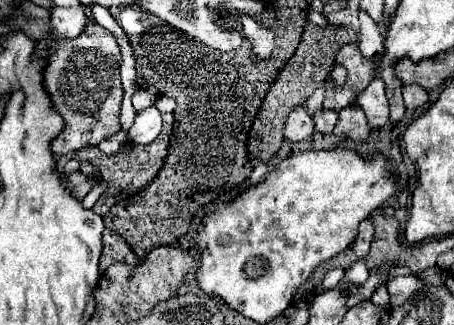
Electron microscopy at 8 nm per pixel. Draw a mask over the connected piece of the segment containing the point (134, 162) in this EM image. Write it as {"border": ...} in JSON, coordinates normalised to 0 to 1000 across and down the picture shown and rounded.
{"border":[[[361,351],[361,394],[352,406],[352,425],[344,425],[339,437],[322,443],[322,449],[308,449],[308,443],[295,443],[295,437],[278,437],[264,468],[256,468],[251,480],[238,480],[229,474],[220,455],[211,449],[194,449],[185,462],[176,462],[167,474],[167,486],[176,498],[198,498],[207,505],[216,523],[220,523],[220,548],[238,554],[242,572],[238,585],[225,597],[225,609],[216,609],[216,622],[207,628],[207,652],[216,652],[220,665],[229,665],[264,609],[282,609],[291,597],[300,597],[304,585],[313,585],[322,566],[330,566],[330,554],[339,554],[357,517],[357,498],[361,486],[370,480],[370,443],[374,443],[374,412],[379,412],[379,394],[383,394],[383,351]]]}

